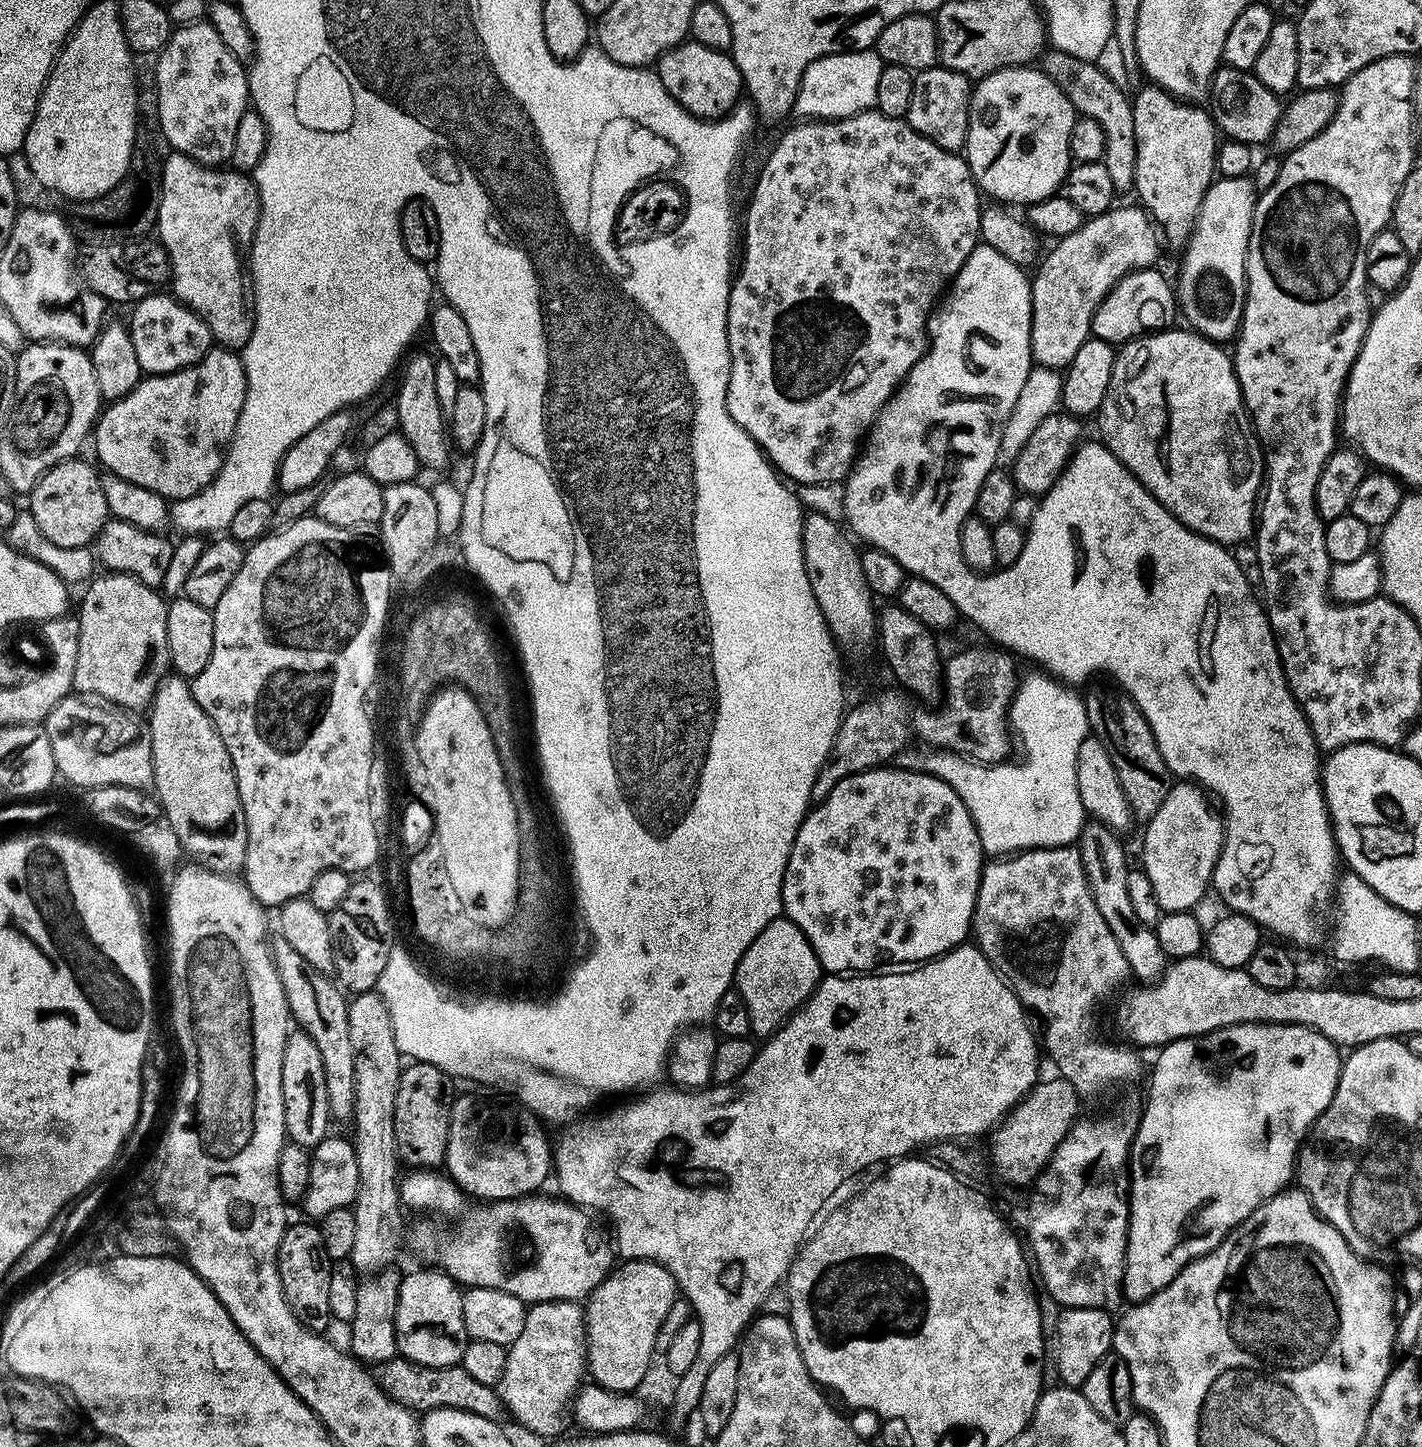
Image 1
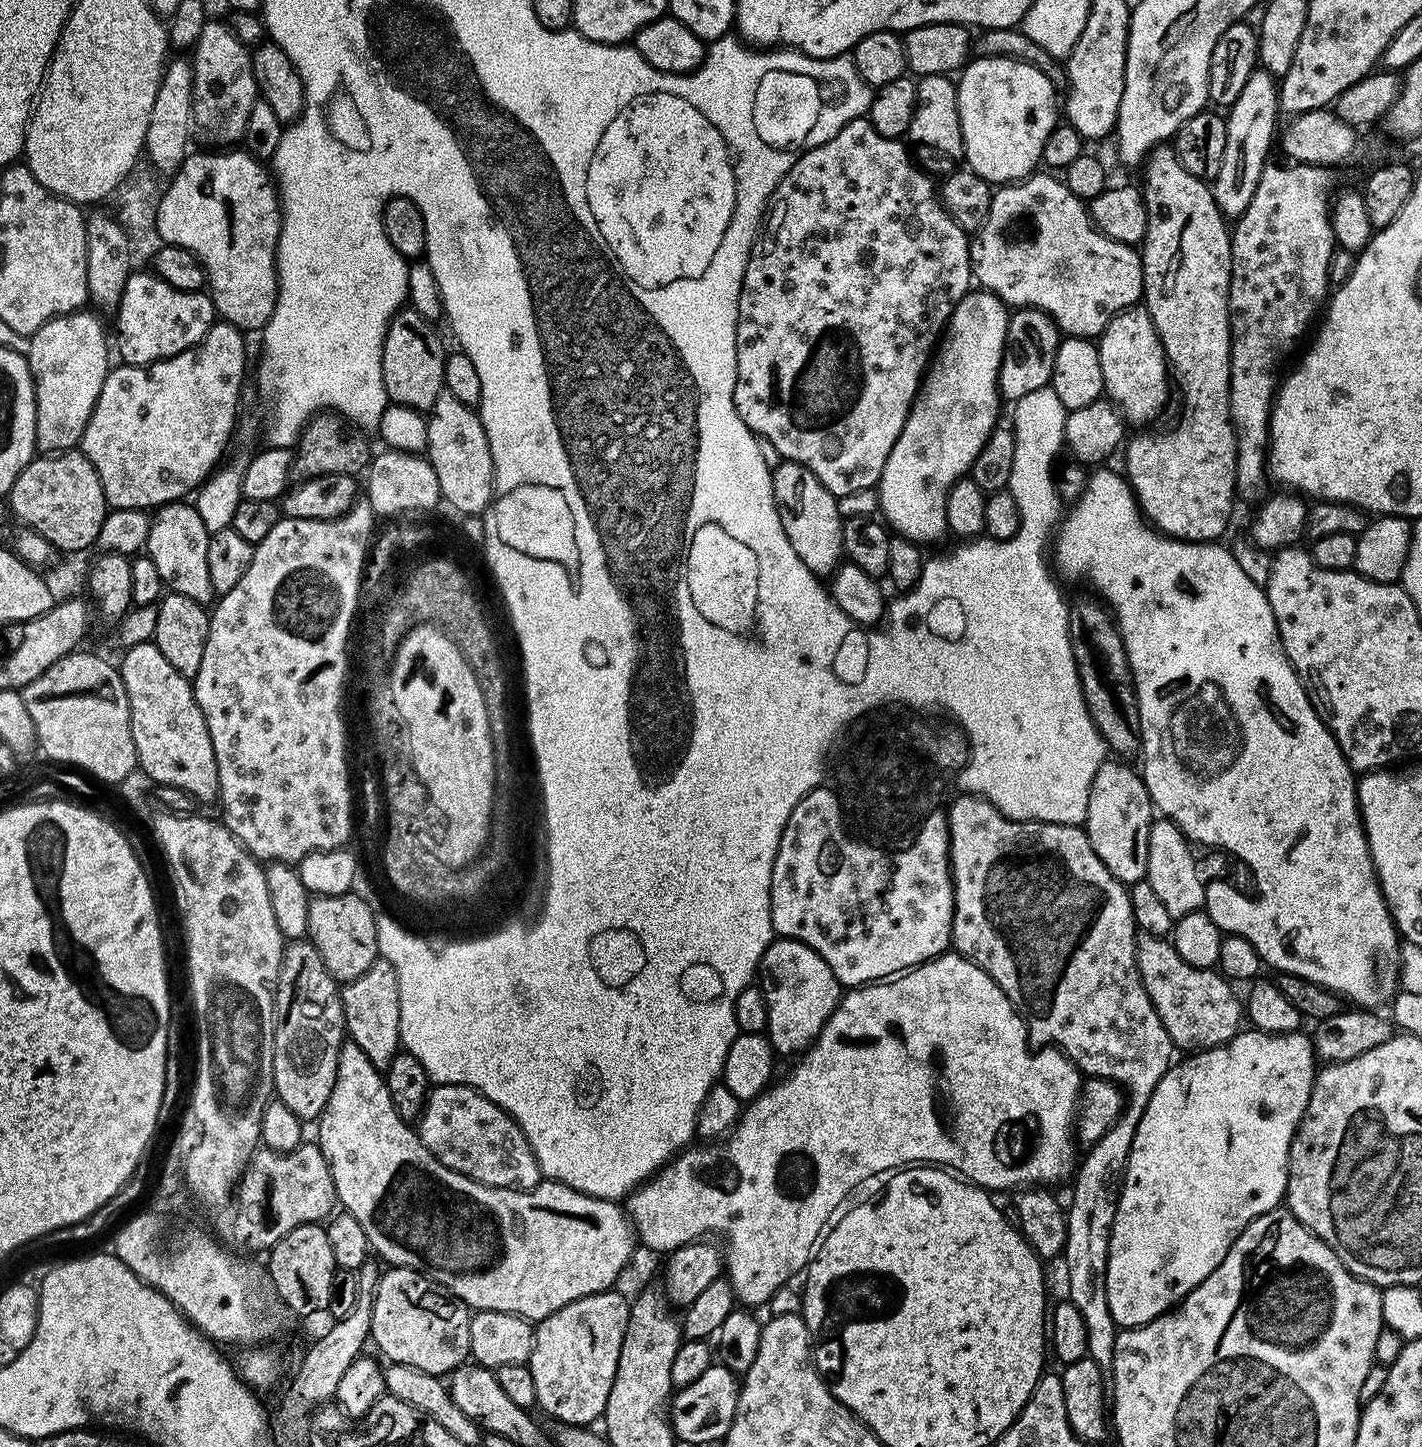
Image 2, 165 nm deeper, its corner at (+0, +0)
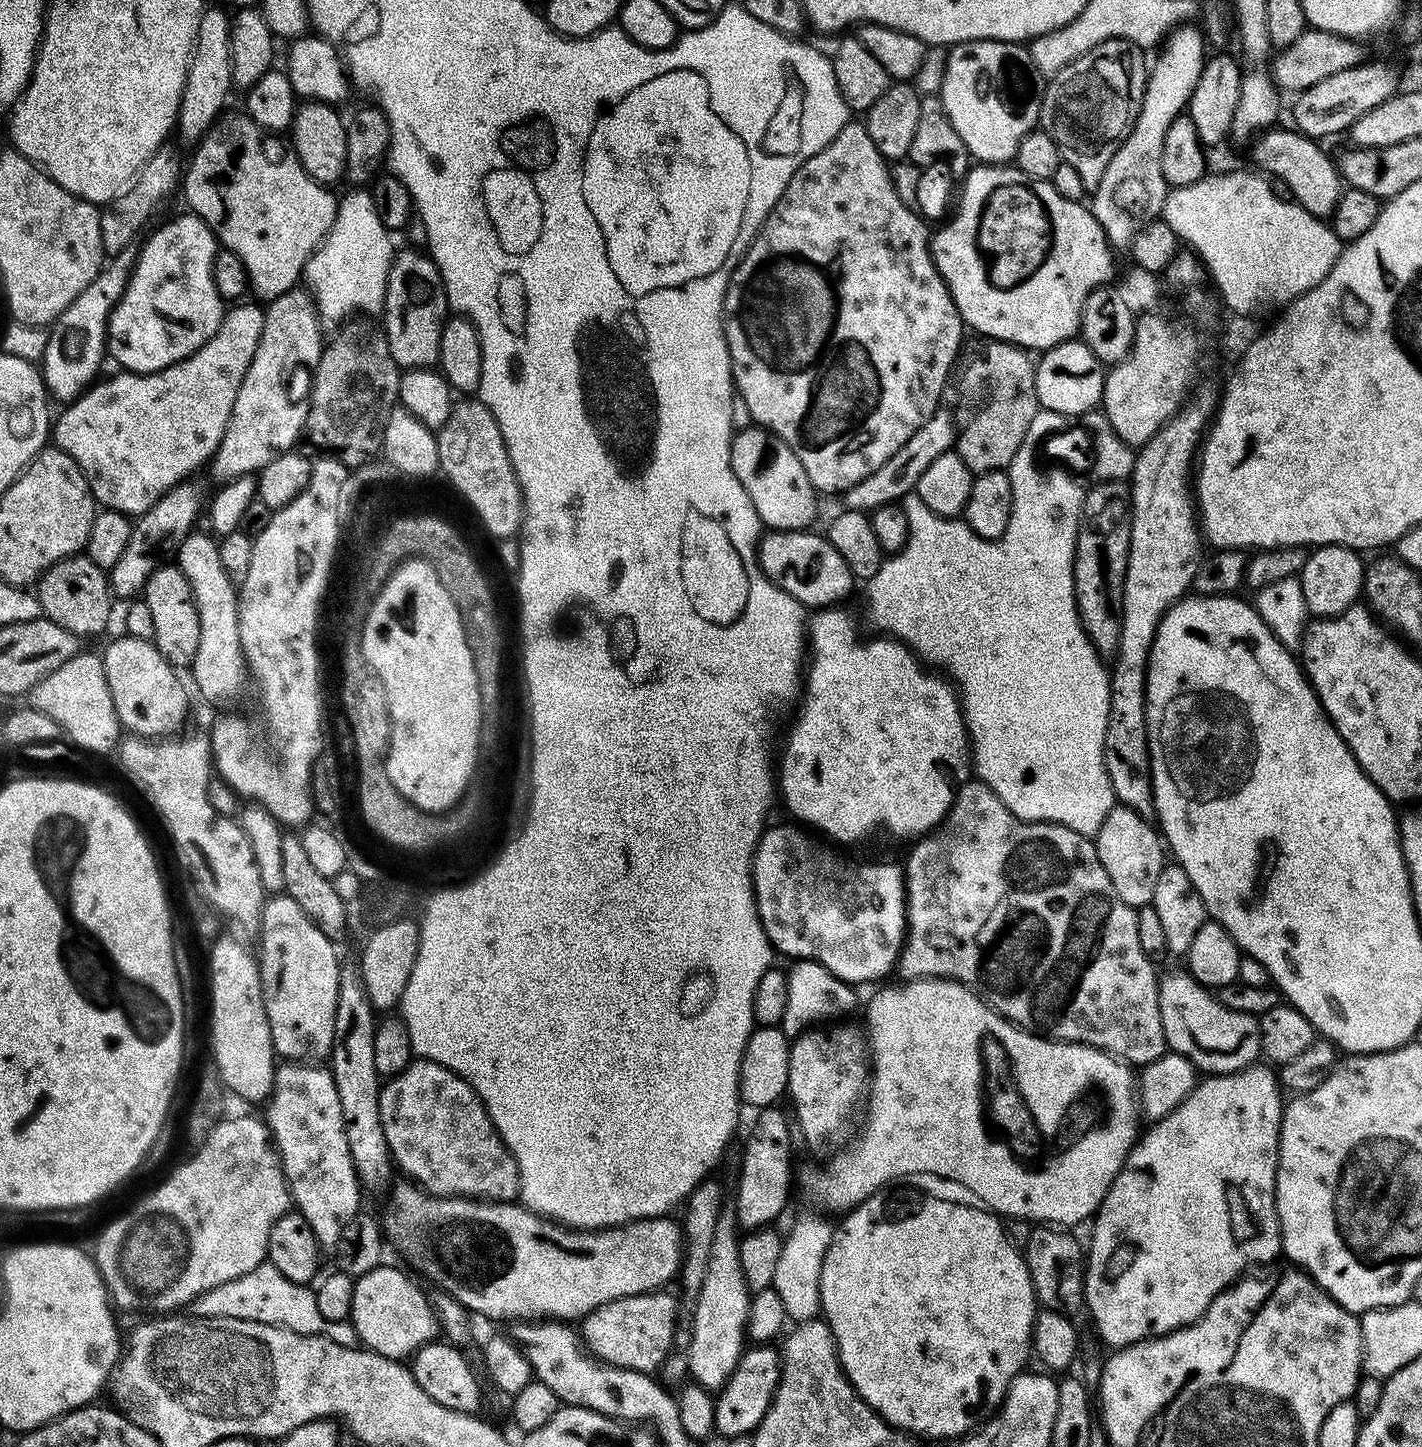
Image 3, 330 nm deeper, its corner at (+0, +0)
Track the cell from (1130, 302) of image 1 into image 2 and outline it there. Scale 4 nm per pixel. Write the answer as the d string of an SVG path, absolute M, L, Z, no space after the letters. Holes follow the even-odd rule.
M1040 175L1005 183L991 193L992 213L970 240L972 275L981 289L999 296L1005 305L1031 306L1048 313L1065 337L1099 338L1113 316L1141 303L1144 267L1140 252L1132 249L1131 243L1105 236L1092 223L1085 201L1076 197L1063 179Z

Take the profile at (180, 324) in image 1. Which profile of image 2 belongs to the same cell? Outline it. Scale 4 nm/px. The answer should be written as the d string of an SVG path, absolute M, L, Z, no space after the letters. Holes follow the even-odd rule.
M133 271L129 275L120 306L114 312L124 364L143 366L155 360L169 360L182 350L193 348L218 320L211 295L203 291L180 292L159 275L149 272Z

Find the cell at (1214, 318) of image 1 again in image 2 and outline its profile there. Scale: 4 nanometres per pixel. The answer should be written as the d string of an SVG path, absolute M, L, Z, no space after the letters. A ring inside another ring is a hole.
M1266 70L1253 71L1242 94L1238 94L1227 112L1224 155L1220 157L1220 169L1210 187L1212 196L1225 217L1239 218L1250 206L1250 198L1254 198L1254 190L1258 190L1260 176L1269 163L1268 151L1272 148L1272 135L1276 132L1276 112L1278 113L1278 84L1272 74Z

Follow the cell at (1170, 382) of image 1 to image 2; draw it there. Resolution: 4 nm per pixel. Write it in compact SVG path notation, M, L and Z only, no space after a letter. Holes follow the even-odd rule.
M1125 310L1113 316L1098 338L1098 347L1107 399L1119 407L1129 425L1151 425L1148 423L1159 418L1168 400L1170 365L1147 311Z

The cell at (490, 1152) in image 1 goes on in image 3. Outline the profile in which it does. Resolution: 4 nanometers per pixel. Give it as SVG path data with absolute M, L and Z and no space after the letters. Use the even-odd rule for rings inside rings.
M423 1058L413 1059L412 1063L402 1070L402 1074L391 1077L380 1089L380 1125L386 1134L388 1143L388 1153L392 1155L395 1167L405 1172L409 1181L415 1182L424 1189L425 1192L436 1198L455 1198L458 1196L467 1196L473 1200L482 1200L485 1202L512 1202L520 1195L520 1175L518 1166L514 1158L508 1152L507 1146L502 1142L490 1114L484 1108L484 1103L480 1101L480 1095L469 1086L460 1076L456 1076L450 1069L443 1068L438 1062L425 1060Z

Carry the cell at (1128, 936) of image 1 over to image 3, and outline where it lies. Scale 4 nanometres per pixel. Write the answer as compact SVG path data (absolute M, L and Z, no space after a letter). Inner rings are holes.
M1187 970L1168 972L1159 977L1158 1010L1162 1014L1162 1030L1167 1049L1182 1054L1195 1065L1197 1071L1205 1075L1239 1072L1251 1067L1261 1055L1260 1021L1250 1013L1235 1012L1217 999L1203 984L1199 984Z

